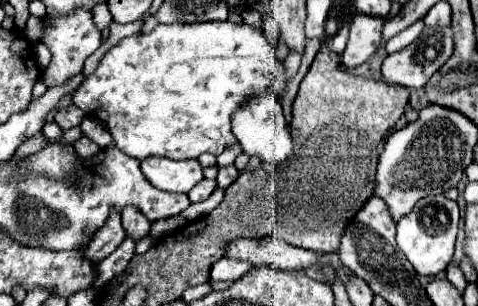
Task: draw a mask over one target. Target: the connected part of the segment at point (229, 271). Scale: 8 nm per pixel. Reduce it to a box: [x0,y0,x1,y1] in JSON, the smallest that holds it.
[210,257,252,281]

